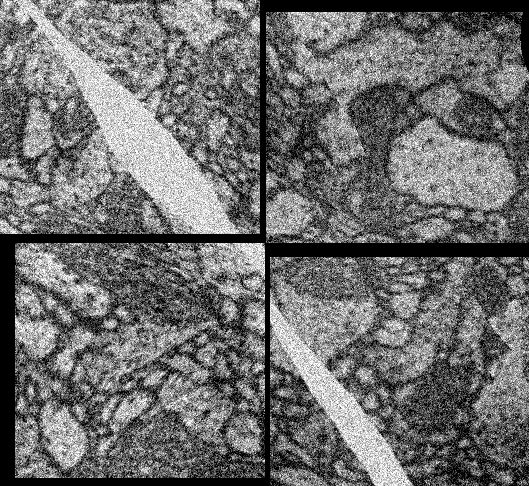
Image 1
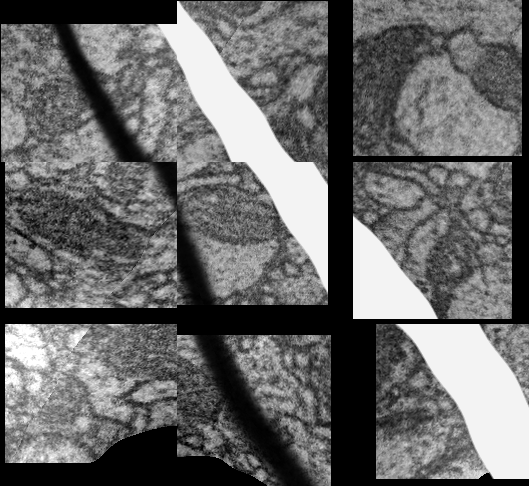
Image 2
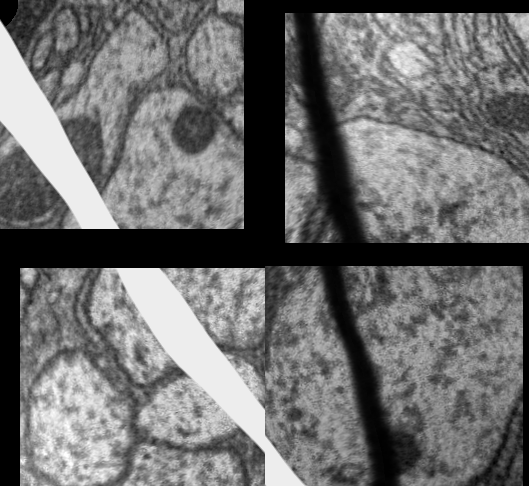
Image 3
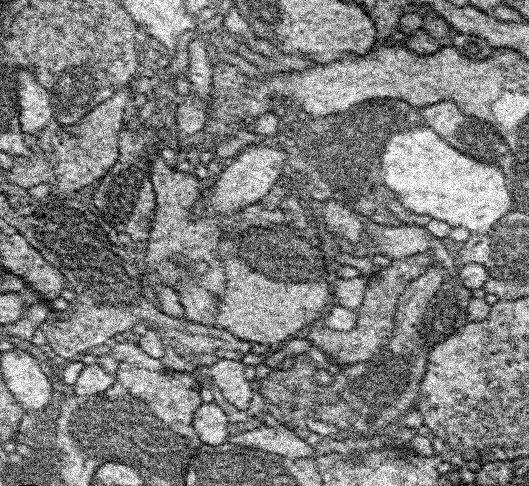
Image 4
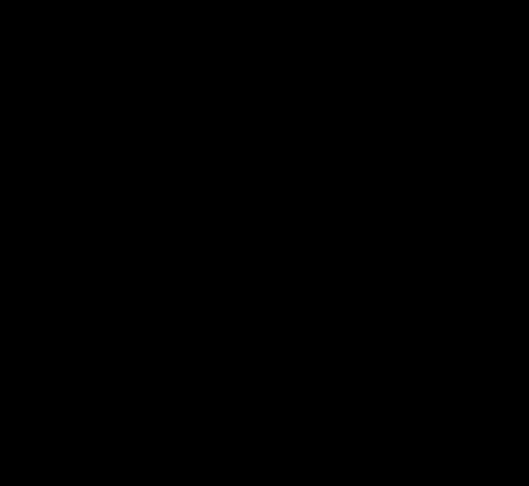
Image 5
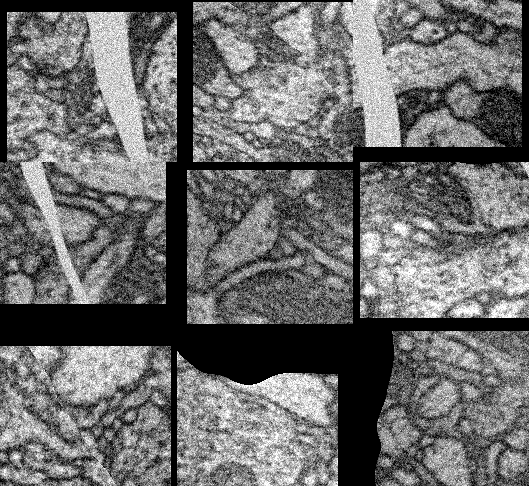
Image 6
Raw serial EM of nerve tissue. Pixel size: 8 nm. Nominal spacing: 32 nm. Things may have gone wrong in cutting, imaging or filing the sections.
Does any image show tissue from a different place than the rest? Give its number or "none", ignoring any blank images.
3

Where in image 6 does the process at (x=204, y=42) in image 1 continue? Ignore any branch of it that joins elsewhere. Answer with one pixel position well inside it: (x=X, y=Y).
(x=300, y=392)

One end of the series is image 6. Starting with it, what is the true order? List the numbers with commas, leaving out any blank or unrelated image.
6, 2, 4, 1

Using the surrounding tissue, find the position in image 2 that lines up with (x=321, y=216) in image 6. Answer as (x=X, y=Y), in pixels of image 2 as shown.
(x=314, y=136)

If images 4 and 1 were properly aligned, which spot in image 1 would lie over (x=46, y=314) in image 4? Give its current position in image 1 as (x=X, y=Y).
(x=91, y=338)

